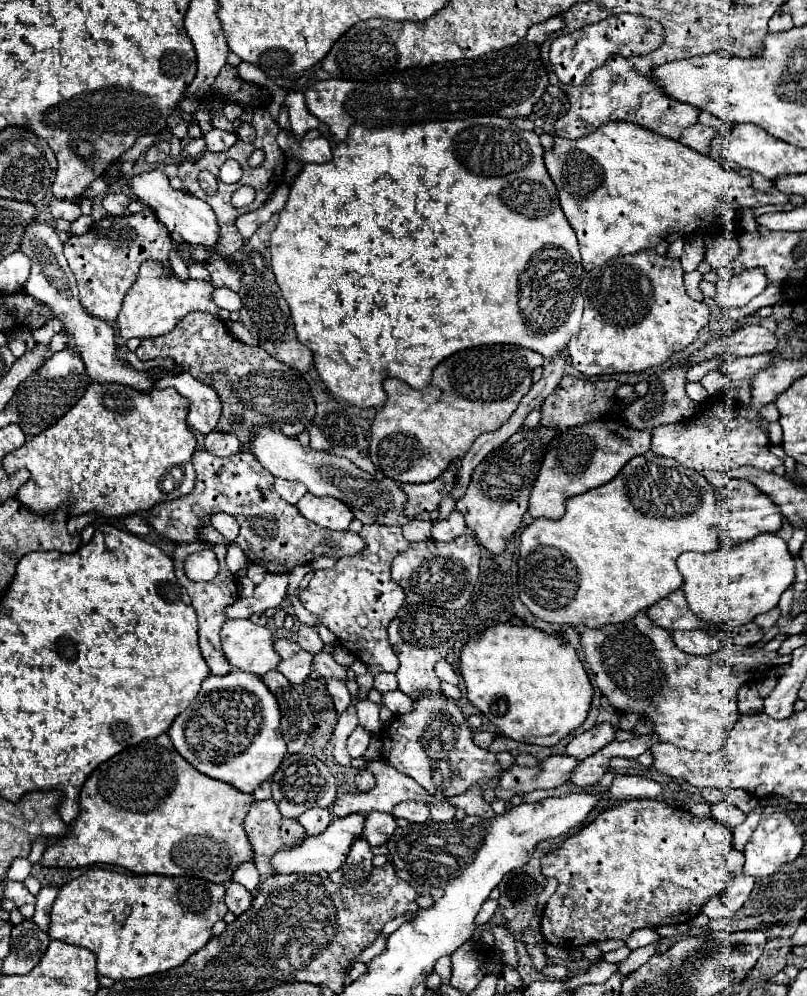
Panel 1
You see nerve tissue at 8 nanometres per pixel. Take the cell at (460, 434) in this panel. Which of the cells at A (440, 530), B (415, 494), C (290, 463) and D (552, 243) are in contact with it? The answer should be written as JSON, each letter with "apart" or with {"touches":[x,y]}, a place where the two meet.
{"A":"apart","B":{"touches":[429,480]},"C":{"touches":[391,478]},"D":{"touches":[449,356]}}

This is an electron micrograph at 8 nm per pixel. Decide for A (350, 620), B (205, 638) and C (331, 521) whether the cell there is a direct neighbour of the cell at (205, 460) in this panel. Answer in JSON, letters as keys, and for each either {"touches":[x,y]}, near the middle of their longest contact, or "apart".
{"A":{"touches":[358,551]},"B":{"touches":[188,542]},"C":{"touches":[315,522]}}

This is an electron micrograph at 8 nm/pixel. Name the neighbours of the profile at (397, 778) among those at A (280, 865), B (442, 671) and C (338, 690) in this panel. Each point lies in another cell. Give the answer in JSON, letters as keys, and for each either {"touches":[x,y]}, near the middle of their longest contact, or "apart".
{"A":{"touches":[350,813]},"B":"apart","C":"apart"}

